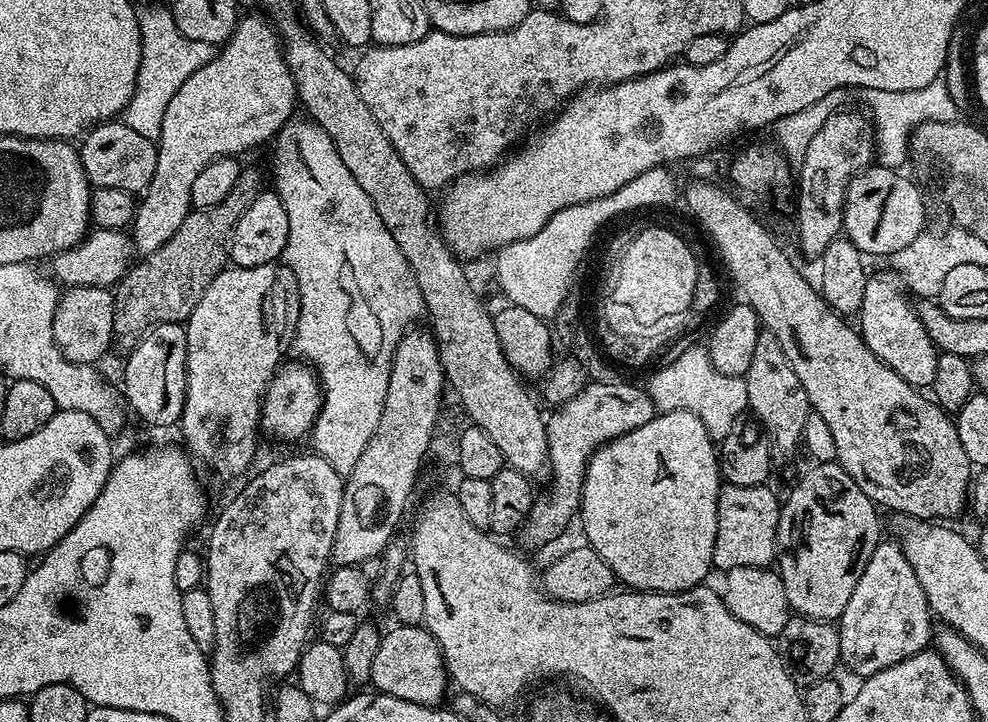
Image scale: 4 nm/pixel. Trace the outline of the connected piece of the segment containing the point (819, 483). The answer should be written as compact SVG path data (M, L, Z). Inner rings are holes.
M839 462L831 464L811 465L812 469L792 488L792 493L783 497L778 518L778 573L785 584L786 598L791 611L797 617L810 620L836 622L842 610L846 610L846 602L850 602L850 594L854 594L854 586L858 586L858 578L862 578L862 570L866 570L866 562L870 562L870 554L882 543L880 536L880 516L877 505L846 474Z

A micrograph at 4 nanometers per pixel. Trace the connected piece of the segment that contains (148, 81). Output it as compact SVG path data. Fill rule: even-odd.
M167 7L143 8L138 12L140 18L140 41L142 42L142 58L138 66L138 78L134 86L134 94L123 110L122 119L130 130L138 130L151 140L159 140L162 130L162 114L166 114L166 106L170 98L206 62L214 55L213 45L206 42L194 42L194 38L186 38L178 30L171 11Z

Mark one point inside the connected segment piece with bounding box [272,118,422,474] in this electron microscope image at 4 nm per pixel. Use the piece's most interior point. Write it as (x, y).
(358, 297)

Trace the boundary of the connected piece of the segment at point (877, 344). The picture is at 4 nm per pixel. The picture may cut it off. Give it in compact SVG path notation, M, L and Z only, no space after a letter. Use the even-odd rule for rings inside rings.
M891 270L873 271L866 282L866 294L862 294L862 306L858 313L858 331L861 338L874 350L876 357L898 378L910 382L921 390L931 389L937 373L940 352L930 338L926 326L918 318L905 283L898 273Z

